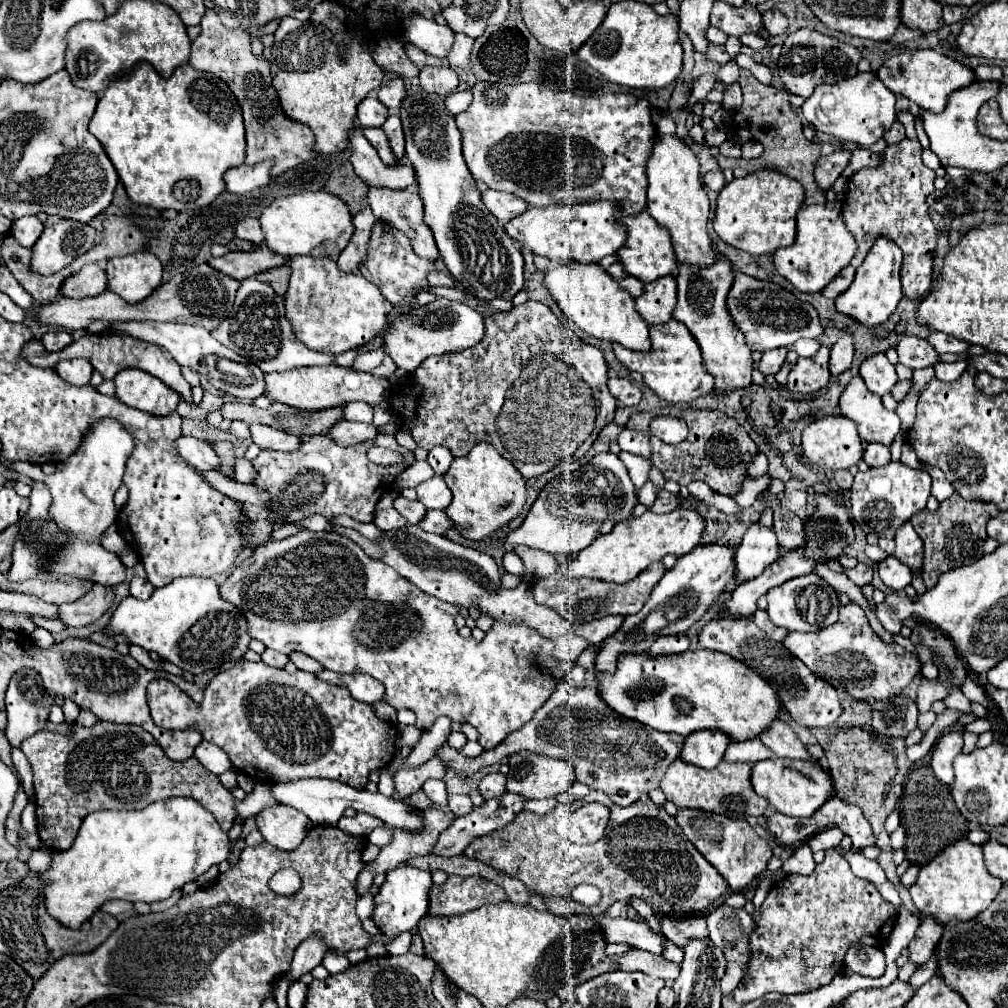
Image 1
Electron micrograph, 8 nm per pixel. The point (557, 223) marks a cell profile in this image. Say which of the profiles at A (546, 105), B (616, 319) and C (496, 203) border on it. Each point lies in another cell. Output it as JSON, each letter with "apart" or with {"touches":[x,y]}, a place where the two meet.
{"A":{"touches":[580,202]},"B":{"touches":[575,260]},"C":{"touches":[516,215]}}

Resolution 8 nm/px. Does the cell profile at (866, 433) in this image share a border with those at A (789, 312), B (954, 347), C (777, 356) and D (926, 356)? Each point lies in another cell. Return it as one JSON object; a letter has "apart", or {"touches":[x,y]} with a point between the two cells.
{"A":"apart","B":"apart","C":"apart","D":"apart"}

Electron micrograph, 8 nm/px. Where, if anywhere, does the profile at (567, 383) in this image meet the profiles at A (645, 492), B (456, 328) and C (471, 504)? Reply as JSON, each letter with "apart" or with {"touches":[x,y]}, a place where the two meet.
{"A":"apart","B":{"touches":[452,351]},"C":{"touches":[499,453]}}

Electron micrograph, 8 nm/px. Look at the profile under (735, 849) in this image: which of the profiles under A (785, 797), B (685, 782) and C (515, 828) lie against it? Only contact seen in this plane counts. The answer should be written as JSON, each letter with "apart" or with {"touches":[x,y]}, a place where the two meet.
{"A":"apart","B":{"touches":[712,812]},"C":{"touches":[701,853]}}

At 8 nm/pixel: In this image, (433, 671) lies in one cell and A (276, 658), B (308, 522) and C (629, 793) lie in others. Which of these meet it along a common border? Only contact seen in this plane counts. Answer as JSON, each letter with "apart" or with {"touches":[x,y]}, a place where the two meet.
{"A":{"touches":[278,651]},"B":{"touches":[314,530]},"C":{"touches":[528,721]}}

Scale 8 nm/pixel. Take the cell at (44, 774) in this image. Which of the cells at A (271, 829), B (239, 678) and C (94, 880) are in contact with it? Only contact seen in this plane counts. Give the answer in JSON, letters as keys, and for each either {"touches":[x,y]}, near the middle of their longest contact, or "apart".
{"A":{"touches":[265,808]},"B":{"touches":[265,782]},"C":{"touches":[143,808]}}

